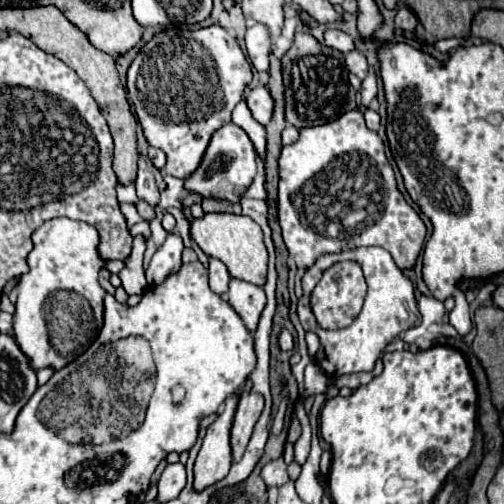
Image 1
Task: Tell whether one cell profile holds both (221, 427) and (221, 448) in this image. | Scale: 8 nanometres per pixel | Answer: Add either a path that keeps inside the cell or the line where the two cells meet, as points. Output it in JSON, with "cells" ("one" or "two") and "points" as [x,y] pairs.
{"cells":"one","points":[[222,438]]}

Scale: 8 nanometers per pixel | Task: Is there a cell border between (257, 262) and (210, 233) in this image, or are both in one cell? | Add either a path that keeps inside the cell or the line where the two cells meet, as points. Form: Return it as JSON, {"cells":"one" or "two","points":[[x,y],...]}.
{"cells":"one","points":[[237,241]]}

